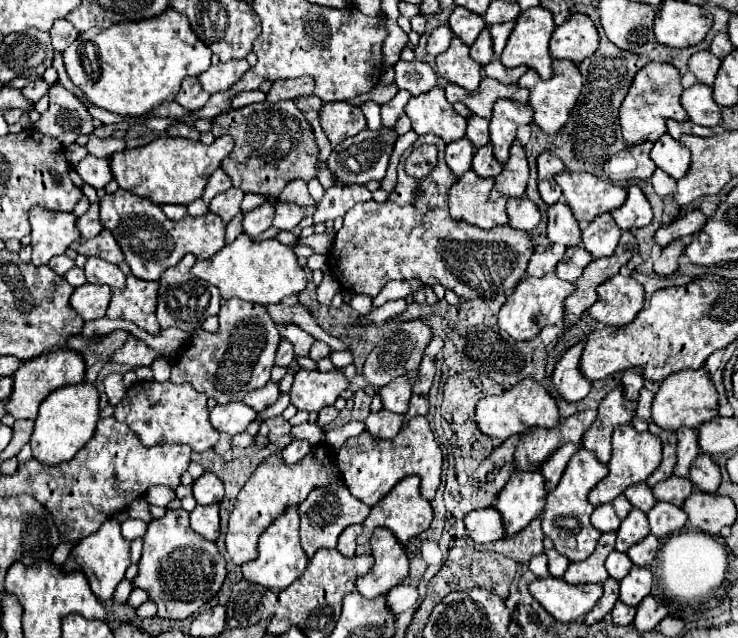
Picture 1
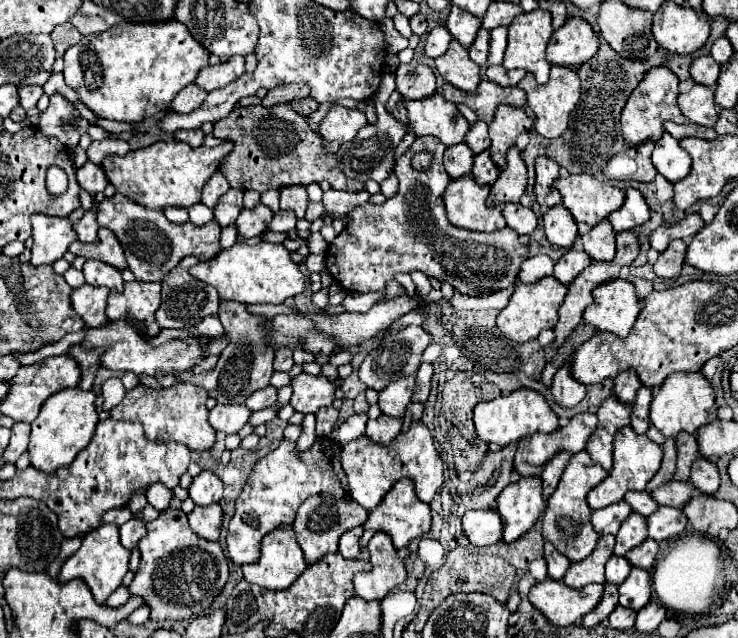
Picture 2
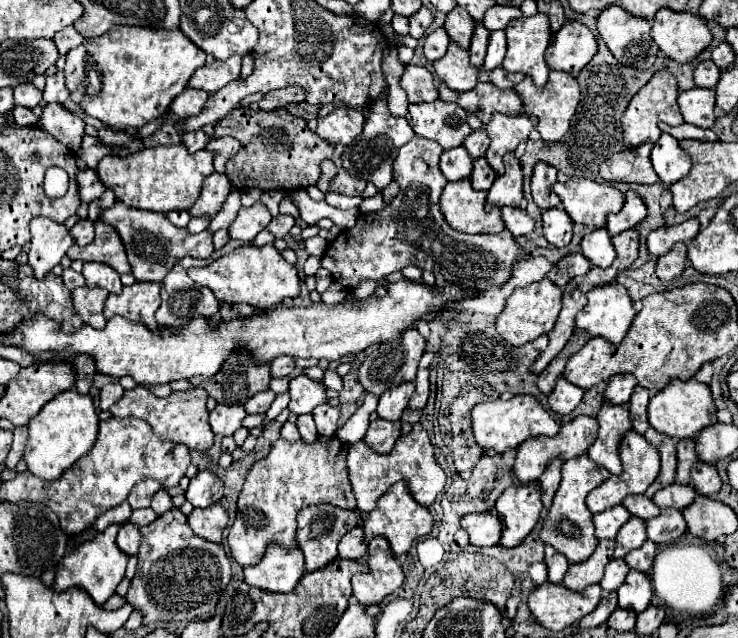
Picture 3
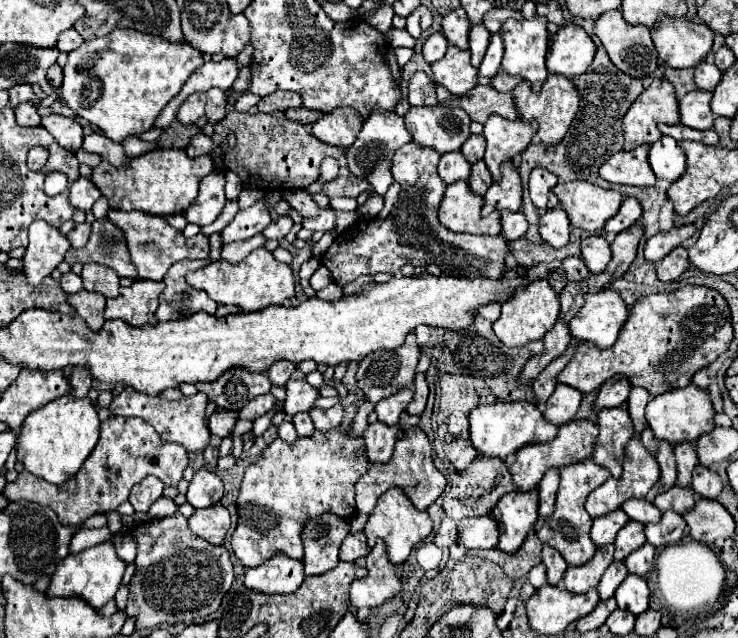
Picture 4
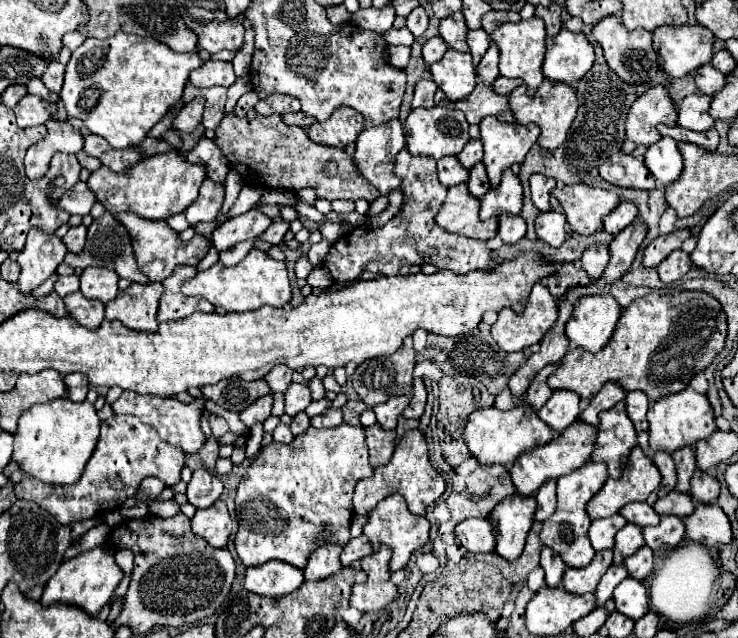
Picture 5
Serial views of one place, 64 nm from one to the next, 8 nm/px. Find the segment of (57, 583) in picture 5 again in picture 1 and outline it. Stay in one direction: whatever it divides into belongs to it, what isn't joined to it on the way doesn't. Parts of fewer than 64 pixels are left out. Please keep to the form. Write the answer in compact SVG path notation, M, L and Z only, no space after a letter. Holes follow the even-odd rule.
M108 518L94 534L86 536L70 550L64 570L84 570L94 596L98 600L108 600L114 596L116 586L124 580L128 566L130 566L130 540L122 536L120 522L116 518Z

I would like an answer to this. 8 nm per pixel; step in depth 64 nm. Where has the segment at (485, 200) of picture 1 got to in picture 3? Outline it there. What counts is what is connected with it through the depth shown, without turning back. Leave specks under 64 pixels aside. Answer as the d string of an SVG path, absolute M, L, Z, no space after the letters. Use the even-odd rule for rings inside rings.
M470 178L448 182L440 198L442 214L454 230L468 234L502 232L504 220L500 208L492 208L490 212L486 212L484 204L486 204L486 192L474 190Z

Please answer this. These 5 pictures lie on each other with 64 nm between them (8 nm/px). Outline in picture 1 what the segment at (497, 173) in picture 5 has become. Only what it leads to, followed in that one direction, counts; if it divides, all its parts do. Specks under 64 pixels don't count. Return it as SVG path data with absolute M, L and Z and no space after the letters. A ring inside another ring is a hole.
M496 100L494 112L490 118L490 142L494 146L494 156L498 162L508 160L508 152L512 142L516 140L516 128L520 124L532 122L532 108L524 102L516 100Z

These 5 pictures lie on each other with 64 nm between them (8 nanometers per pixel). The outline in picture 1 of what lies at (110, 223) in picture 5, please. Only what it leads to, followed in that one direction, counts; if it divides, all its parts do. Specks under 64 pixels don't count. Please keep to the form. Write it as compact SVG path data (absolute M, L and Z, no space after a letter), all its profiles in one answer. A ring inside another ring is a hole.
M102 230L98 236L94 238L80 238L76 242L70 244L72 250L76 250L78 254L84 254L84 256L98 256L98 258L104 258L112 264L120 264L124 260L124 254L118 246L118 242L114 240L114 236L110 234L110 230Z

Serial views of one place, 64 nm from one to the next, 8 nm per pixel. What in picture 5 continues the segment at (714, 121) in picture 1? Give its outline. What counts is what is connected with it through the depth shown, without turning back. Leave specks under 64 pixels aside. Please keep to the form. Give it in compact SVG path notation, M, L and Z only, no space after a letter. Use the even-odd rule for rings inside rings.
M706 94L686 96L678 104L678 124L696 132L704 132L712 128L714 118L708 114L708 108L710 108L710 98Z

